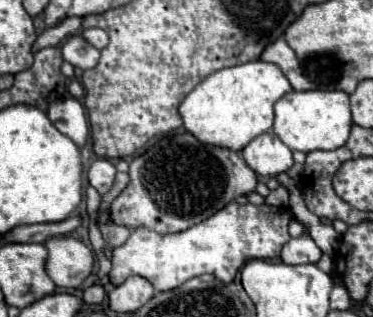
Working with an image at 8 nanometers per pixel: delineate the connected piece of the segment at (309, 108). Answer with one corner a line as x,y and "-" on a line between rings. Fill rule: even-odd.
289,91
275,103
275,123
269,129
291,151
331,151
347,143
351,133
349,95
345,91

